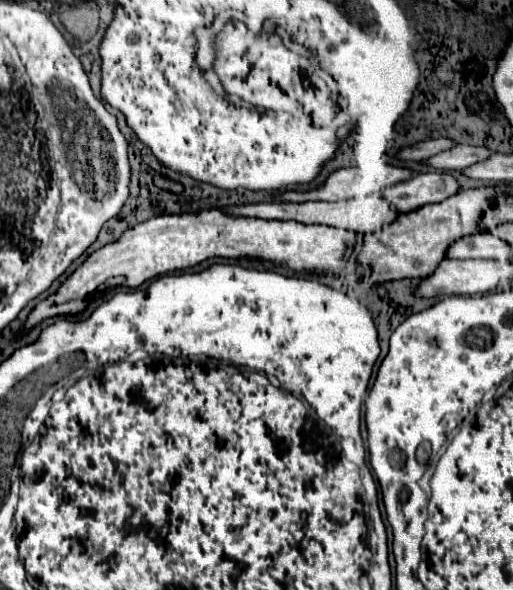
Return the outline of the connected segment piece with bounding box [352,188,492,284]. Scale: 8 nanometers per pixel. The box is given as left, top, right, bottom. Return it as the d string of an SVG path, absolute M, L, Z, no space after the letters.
M474 188L458 192L444 202L426 204L418 210L398 214L398 218L370 234L364 234L362 242L354 248L352 258L360 266L368 266L376 284L402 280L402 278L426 278L444 260L444 250L464 234L476 234L476 218L480 210L488 206L488 194L492 188Z

